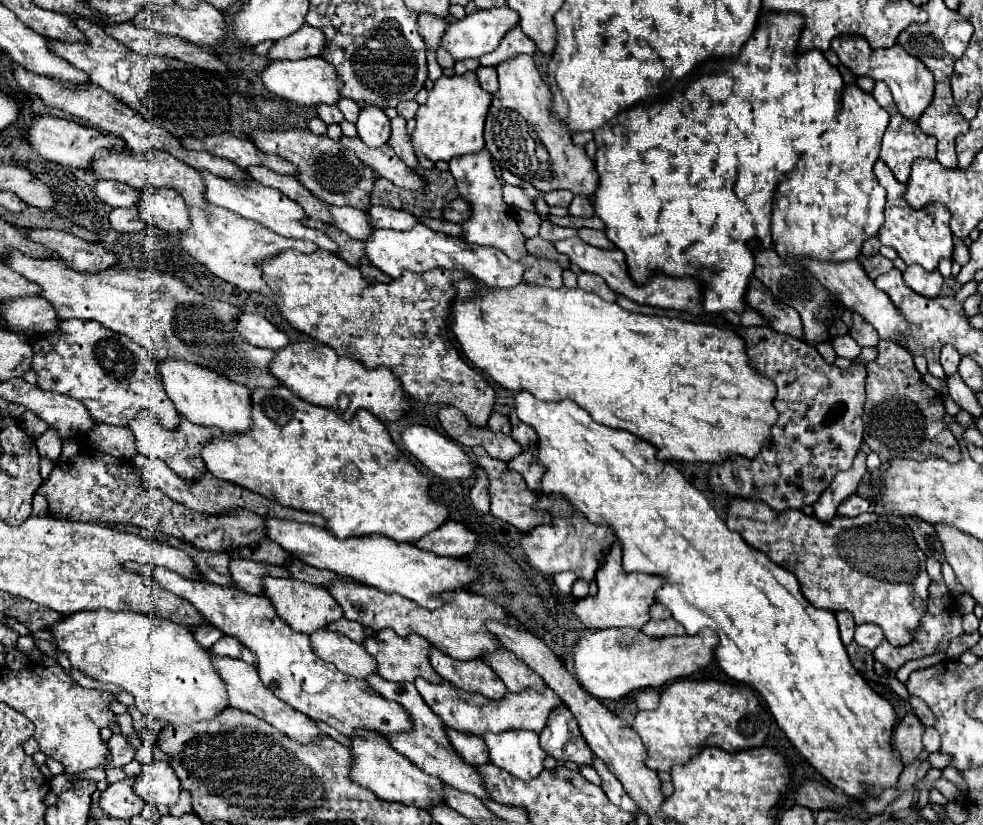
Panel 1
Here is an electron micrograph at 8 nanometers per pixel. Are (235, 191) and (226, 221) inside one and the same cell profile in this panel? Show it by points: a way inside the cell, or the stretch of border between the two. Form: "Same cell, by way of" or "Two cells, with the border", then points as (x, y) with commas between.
Two cells, with the border (207, 203), (230, 210), (230, 212), (234, 212), (234, 214), (242, 218), (258, 222), (264, 228), (280, 234)

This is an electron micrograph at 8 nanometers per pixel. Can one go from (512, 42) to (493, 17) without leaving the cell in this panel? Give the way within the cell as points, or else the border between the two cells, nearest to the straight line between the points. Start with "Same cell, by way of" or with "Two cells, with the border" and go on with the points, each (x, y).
Two cells, with the border (479, 59), (482, 56), (485, 56), (486, 54), (494, 52), (494, 50), (496, 50), (496, 48), (499, 46), (500, 40), (514, 26), (519, 25)

